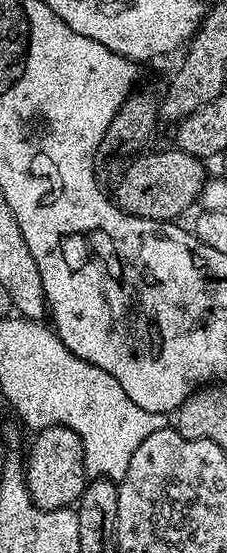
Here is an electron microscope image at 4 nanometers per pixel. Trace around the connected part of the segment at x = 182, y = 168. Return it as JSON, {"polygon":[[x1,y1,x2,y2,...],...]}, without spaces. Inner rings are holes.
{"polygon":[[170,147,163,153,143,152,121,170,118,186,112,189,113,200,125,213,144,217,148,221,174,221,185,209,190,209,202,196,208,174,204,161],[122,177,122,178,121,178]]}

